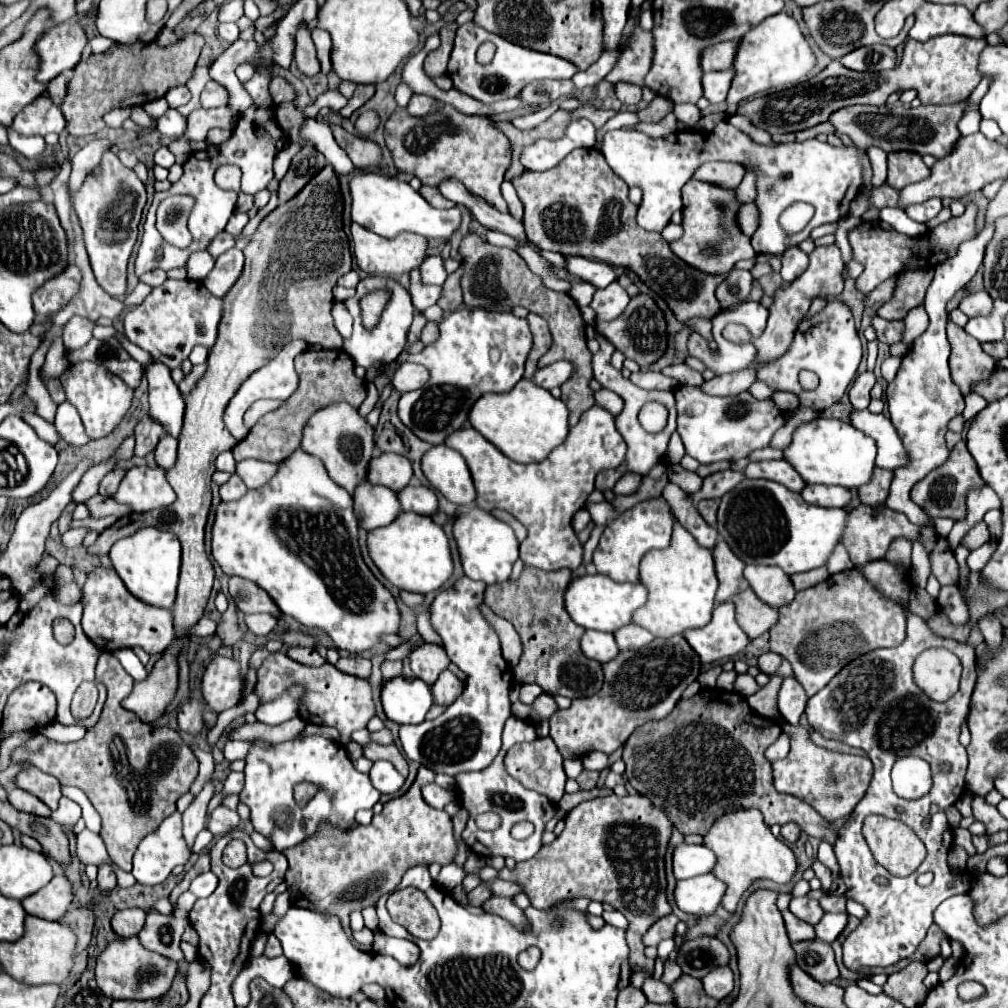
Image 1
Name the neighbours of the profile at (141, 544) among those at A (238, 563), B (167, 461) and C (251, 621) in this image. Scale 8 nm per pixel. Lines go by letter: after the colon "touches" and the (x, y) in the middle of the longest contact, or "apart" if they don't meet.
A: apart
B: apart
C: apart

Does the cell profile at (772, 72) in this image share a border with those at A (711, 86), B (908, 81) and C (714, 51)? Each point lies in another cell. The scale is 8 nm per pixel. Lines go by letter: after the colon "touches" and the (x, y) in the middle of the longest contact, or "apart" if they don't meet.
A: touches (730, 86)
B: touches (785, 89)
C: touches (734, 54)

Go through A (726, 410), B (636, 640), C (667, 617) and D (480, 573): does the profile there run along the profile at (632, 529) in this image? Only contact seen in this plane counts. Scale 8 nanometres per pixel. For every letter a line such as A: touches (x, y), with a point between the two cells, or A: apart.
A: apart
B: apart
C: touches (655, 548)
D: apart

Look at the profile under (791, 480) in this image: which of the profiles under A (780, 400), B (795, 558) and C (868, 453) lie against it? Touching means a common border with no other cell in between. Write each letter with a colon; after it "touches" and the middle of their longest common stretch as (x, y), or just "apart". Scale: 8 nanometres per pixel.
A: apart
B: touches (776, 482)
C: touches (794, 470)

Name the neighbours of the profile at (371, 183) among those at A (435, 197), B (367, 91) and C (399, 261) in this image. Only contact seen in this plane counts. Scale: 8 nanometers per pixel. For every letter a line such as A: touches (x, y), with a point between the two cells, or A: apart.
A: touches (431, 204)
B: apart
C: touches (387, 236)

